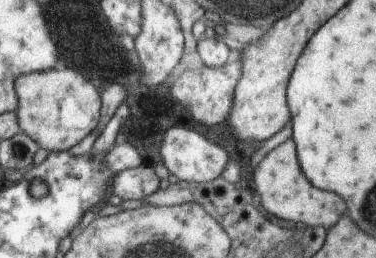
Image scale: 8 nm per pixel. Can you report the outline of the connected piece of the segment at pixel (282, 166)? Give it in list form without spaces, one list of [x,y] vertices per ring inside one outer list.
[[[292,138],[271,150],[254,169],[253,183],[265,211],[295,223],[321,226],[326,230],[333,227],[345,213],[345,201],[329,191],[319,191],[304,175],[297,157],[297,148]]]

